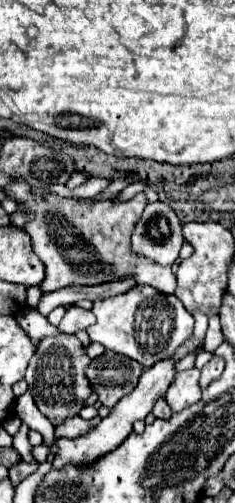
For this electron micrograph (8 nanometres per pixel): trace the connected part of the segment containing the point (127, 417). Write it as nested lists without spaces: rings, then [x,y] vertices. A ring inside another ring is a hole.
[[[166,358],[166,360],[158,362],[158,364],[154,364],[152,368],[144,370],[138,386],[136,386],[126,398],[122,398],[122,400],[118,402],[118,406],[114,406],[114,408],[110,410],[110,414],[98,422],[98,426],[94,426],[94,430],[78,436],[78,438],[72,438],[72,440],[68,440],[68,438],[58,440],[58,442],[56,442],[58,454],[54,456],[54,462],[52,462],[54,468],[64,468],[64,466],[70,464],[70,462],[74,462],[76,466],[84,466],[84,464],[90,464],[90,462],[98,460],[100,456],[108,454],[110,450],[118,448],[118,444],[122,444],[124,438],[128,438],[128,434],[132,432],[132,424],[134,424],[136,420],[144,420],[144,418],[152,412],[154,404],[156,404],[156,402],[164,396],[164,392],[170,388],[170,384],[172,384],[174,378],[176,378],[176,362],[178,362],[178,358]]]

